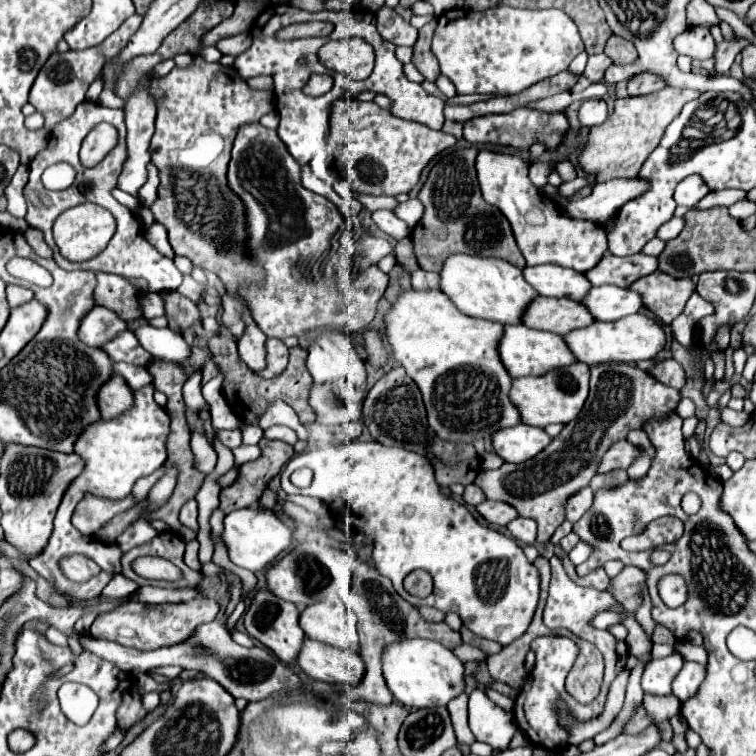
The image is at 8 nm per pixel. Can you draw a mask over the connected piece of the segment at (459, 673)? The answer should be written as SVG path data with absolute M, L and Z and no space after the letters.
M400 639L382 651L382 671L392 695L410 709L448 705L454 695L464 691L464 665L442 643L428 639Z

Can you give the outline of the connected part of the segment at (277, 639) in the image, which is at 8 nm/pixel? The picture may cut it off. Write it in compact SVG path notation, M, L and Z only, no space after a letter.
M260 589L254 593L252 603L248 607L248 611L244 613L244 627L248 631L250 637L254 637L256 641L260 641L264 647L268 647L270 651L274 651L274 655L284 661L284 663L294 663L298 649L302 647L302 641L306 639L300 623L298 623L298 609L294 603L290 601L282 601L278 599L274 593L270 593L268 589Z

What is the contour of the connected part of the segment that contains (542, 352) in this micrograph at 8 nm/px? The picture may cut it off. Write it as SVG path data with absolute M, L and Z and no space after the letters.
M506 325L504 333L498 341L498 355L512 379L526 377L526 375L542 375L548 369L556 369L562 365L574 363L574 357L570 357L570 351L566 351L566 345L560 335L528 329L524 325Z

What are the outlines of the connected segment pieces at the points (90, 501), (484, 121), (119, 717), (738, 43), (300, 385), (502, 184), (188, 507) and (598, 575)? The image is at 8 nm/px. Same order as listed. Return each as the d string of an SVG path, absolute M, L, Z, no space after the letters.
M88 493L74 509L72 525L84 535L92 535L102 525L106 525L114 515L124 513L130 507L132 507L132 497L126 497L120 501L110 501L110 499L90 497L90 493Z
M514 109L510 113L494 113L494 115L482 115L474 117L464 123L464 139L470 143L500 143L500 145L512 145L512 147L530 147L534 141L544 141L548 149L554 149L560 139L564 137L568 129L568 121L564 115L546 115L532 109Z
M124 693L122 695L122 703L116 711L116 721L118 727L132 727L132 723L140 721L142 717L146 717L146 709L142 705L142 697L138 693Z
M736 37L736 39L732 39L732 41L720 43L718 49L716 49L716 55L714 55L716 71L718 71L718 73L726 73L726 71L732 67L734 57L736 57L744 47L748 47L748 45L750 45L750 41L748 41L748 39L740 39L740 37Z
M214 335L208 339L208 351L210 351L210 359L218 365L220 371L224 371L224 397L228 401L228 405L232 407L232 411L242 419L248 421L250 425L258 425L258 417L268 409L268 403L272 399L282 399L286 401L300 417L300 423L308 425L314 421L314 411L310 411L310 407L306 405L306 397L312 385L312 377L310 373L306 373L306 349L300 347L292 347L290 359L288 359L288 367L284 369L284 373L280 373L278 377L272 379L262 379L258 377L254 371L248 369L248 365L240 359L238 349L236 349L236 341L230 335Z
M482 149L476 157L476 171L484 199L490 205L496 205L506 215L528 265L554 263L580 273L592 269L608 249L604 225L560 217L560 209L556 209L556 203L542 197L528 179L528 167L530 163L524 157Z
M190 499L182 505L180 509L180 523L186 525L188 529L192 529L194 533L198 533L198 507L196 507L196 499Z
M564 557L564 569L568 573L568 577L576 583L576 585L582 585L582 587L594 588L599 591L606 591L610 583L610 578L606 575L603 568L599 568L594 572L586 575L586 577L580 577L576 573L576 567L572 565L572 561L568 557Z

